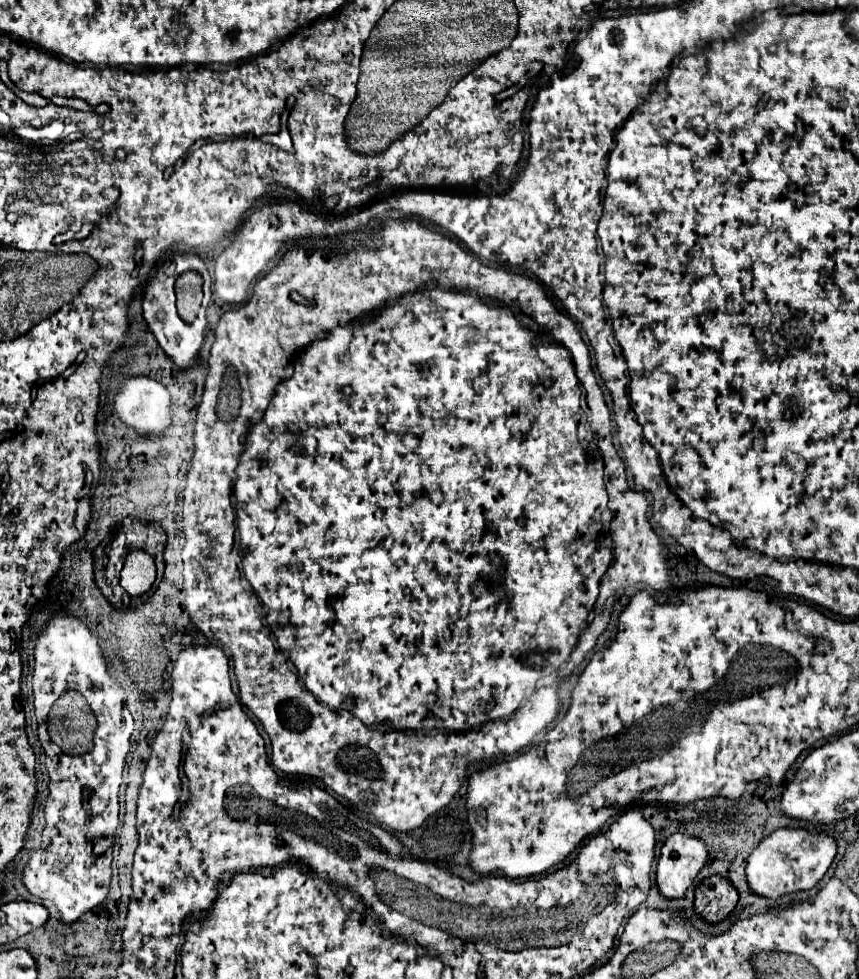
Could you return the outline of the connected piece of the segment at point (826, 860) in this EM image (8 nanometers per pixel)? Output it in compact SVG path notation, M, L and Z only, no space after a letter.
M780 828L766 836L750 854L746 878L750 888L764 898L780 898L802 890L812 890L836 858L836 840L820 830Z

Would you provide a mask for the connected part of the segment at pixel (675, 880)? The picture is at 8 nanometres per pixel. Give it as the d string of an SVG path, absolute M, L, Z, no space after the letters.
M676 832L664 846L658 860L656 884L666 898L682 898L698 872L708 862L708 846L690 834Z

